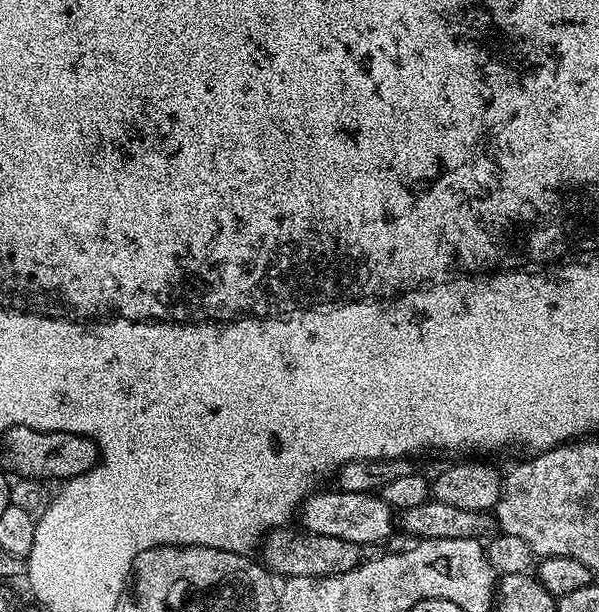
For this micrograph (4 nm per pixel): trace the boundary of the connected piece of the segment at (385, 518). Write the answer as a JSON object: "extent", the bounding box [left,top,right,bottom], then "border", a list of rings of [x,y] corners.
{"extent":[299,488,395,548],"border":[[[336,488],[323,490],[310,494],[299,507],[300,525],[308,533],[339,536],[339,540],[351,540],[356,546],[368,548],[383,541],[392,532],[393,526],[395,530],[394,511],[382,500],[380,493],[347,492]]]}

